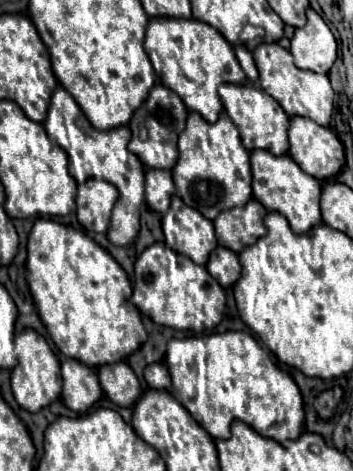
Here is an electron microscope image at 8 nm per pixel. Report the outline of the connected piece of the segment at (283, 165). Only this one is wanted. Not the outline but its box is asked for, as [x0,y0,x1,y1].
[251,149,321,233]

